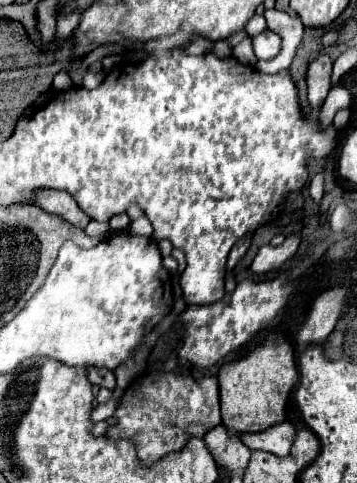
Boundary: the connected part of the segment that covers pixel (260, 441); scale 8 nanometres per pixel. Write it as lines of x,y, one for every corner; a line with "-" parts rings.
281,422
275,424
273,428
267,428
267,432
243,434
241,438
249,450
263,450
275,456
287,456
295,440
295,428
289,422

